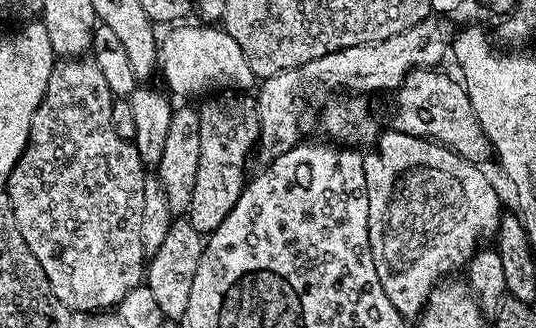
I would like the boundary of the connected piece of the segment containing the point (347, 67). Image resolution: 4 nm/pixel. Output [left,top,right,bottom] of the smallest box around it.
[254,42,370,160]

